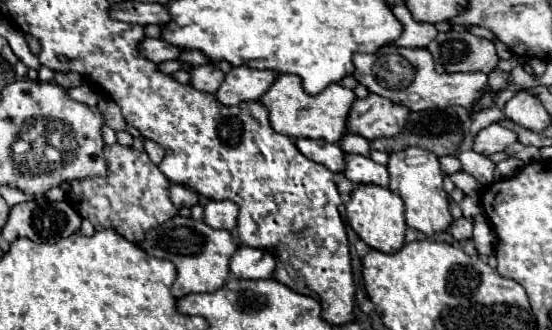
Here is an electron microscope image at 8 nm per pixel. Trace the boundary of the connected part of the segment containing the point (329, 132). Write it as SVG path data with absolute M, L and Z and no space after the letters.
M279 74L269 90L259 98L259 104L267 108L271 128L279 134L291 138L323 138L327 142L339 142L339 138L345 134L345 118L353 100L353 90L347 90L339 84L331 84L319 94L307 96L301 88L299 76Z

